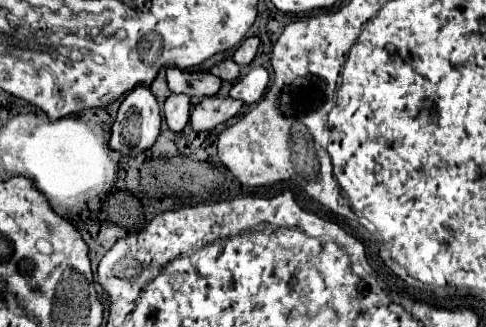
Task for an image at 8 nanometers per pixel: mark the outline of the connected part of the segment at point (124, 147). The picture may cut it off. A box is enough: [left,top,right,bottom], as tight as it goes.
[109,86,161,156]

